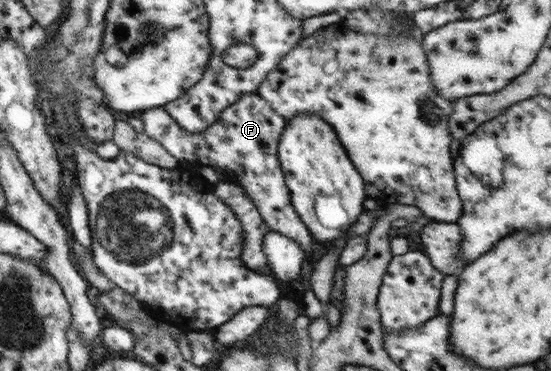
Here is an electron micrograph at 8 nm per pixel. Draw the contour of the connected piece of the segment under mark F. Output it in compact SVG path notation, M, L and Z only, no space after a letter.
M254 92L245 94L235 105L223 111L219 121L202 134L201 138L198 134L186 130L166 107L144 111L142 119L145 132L159 140L183 163L191 162L203 167L213 166L229 171L229 176L235 182L247 188L270 228L296 240L310 258L314 250L315 235L295 205L287 173L280 160L280 145L289 119L281 115L267 98Z

